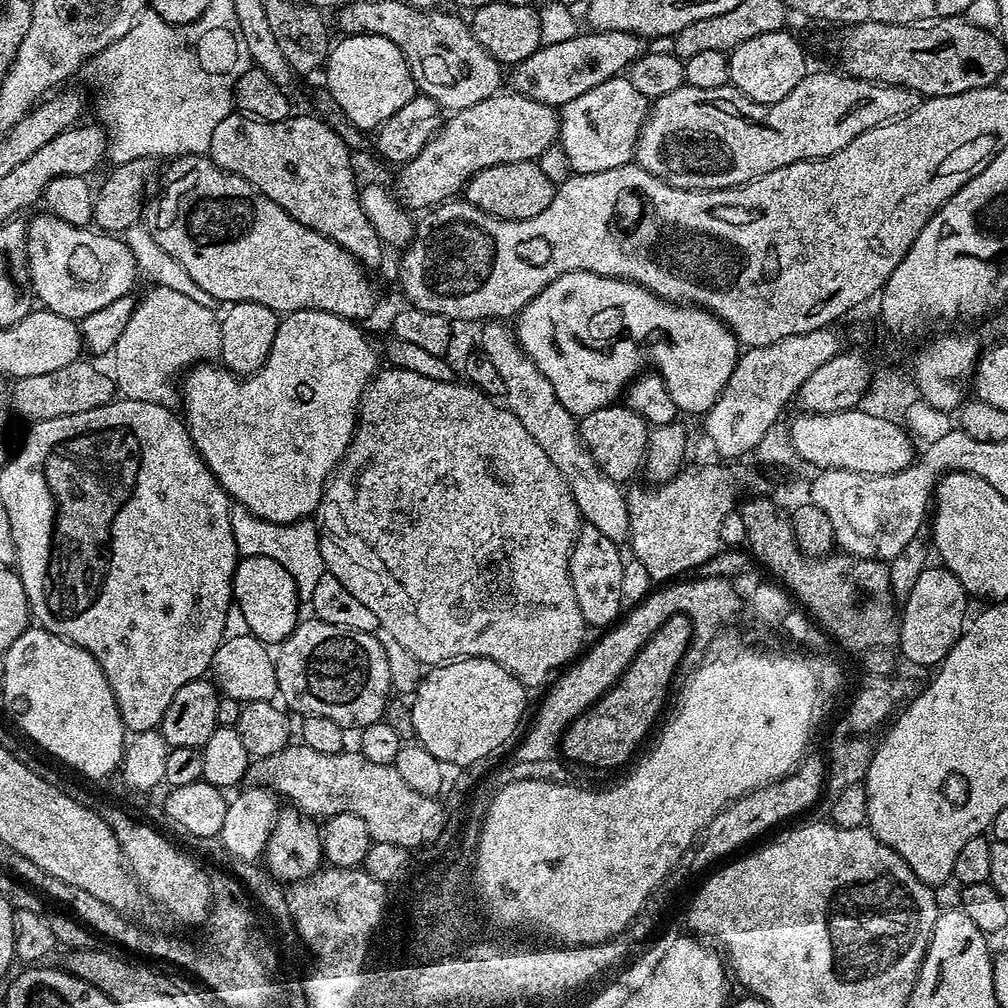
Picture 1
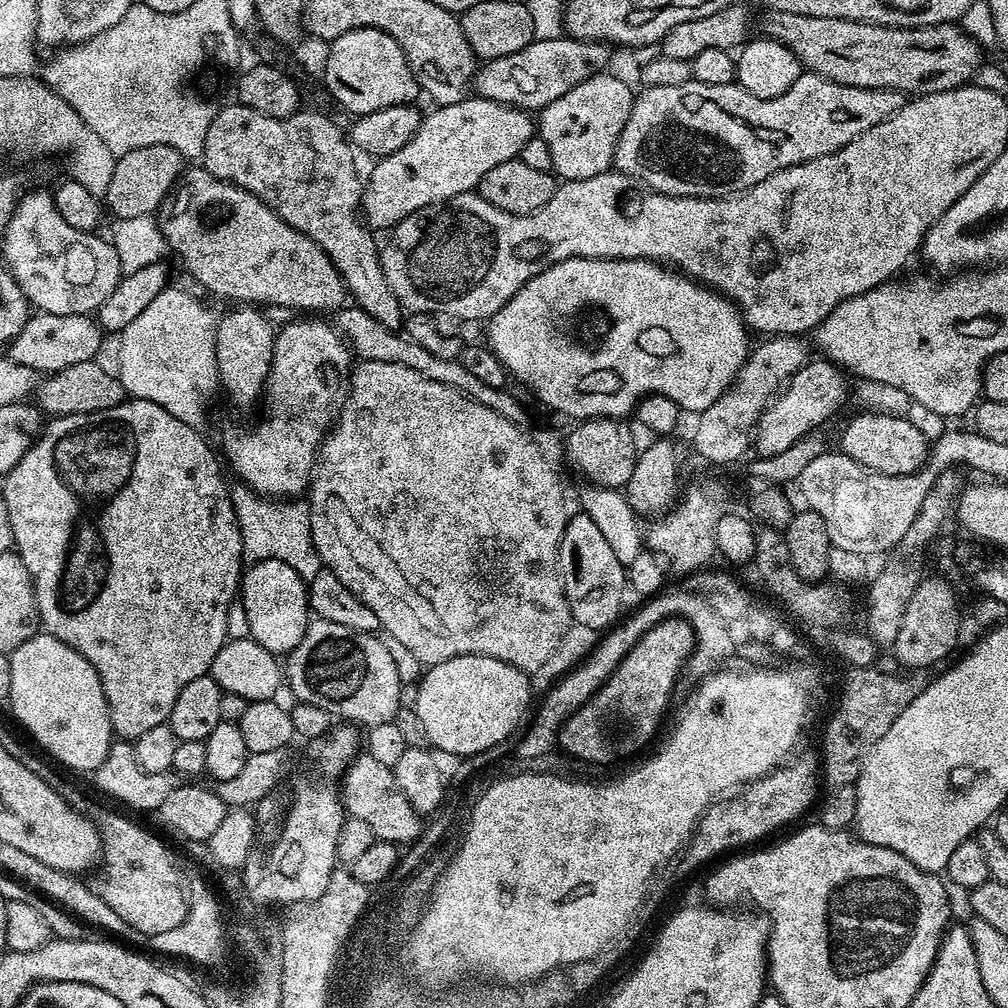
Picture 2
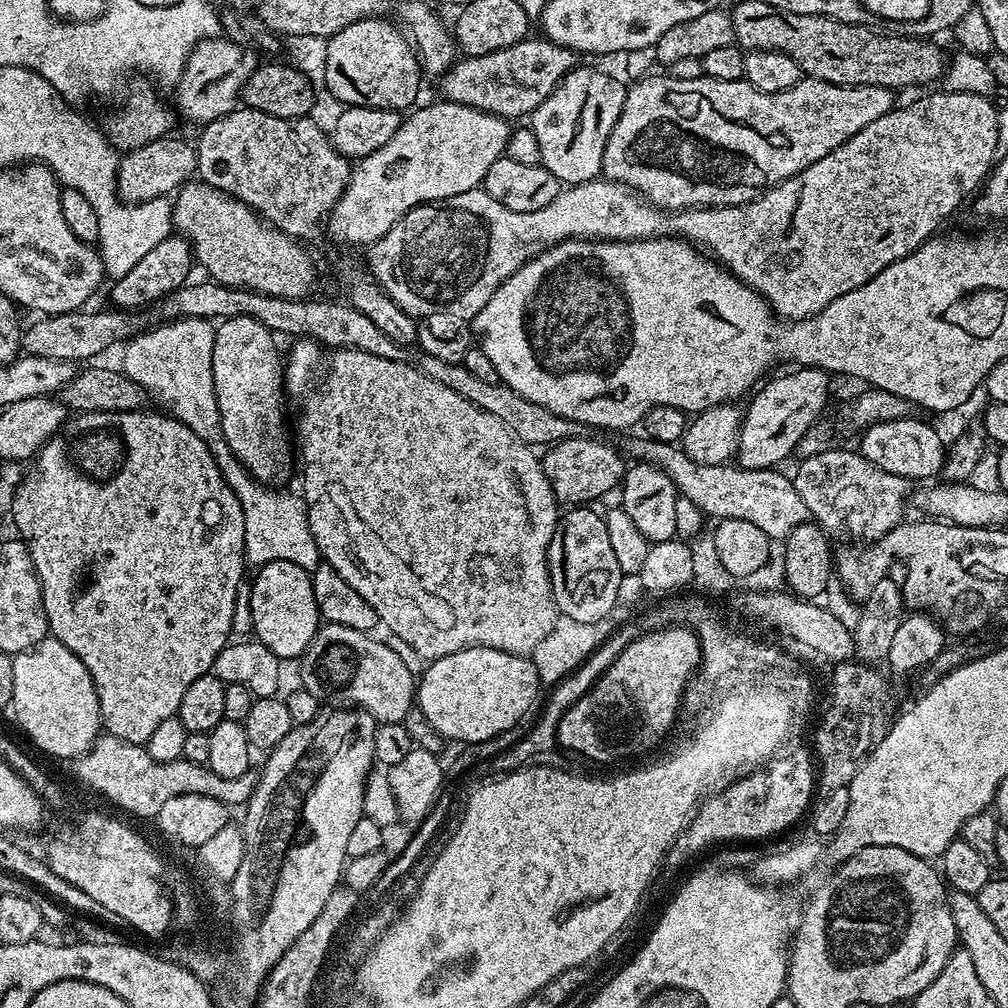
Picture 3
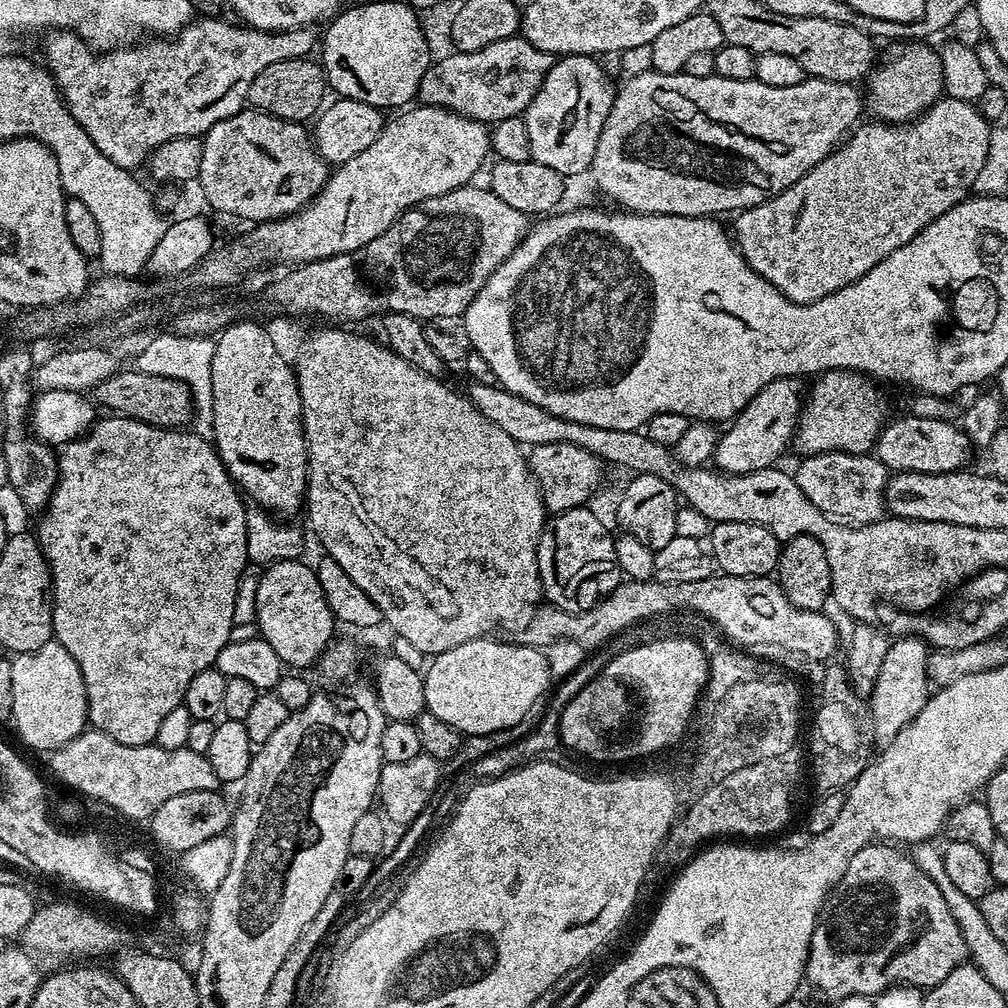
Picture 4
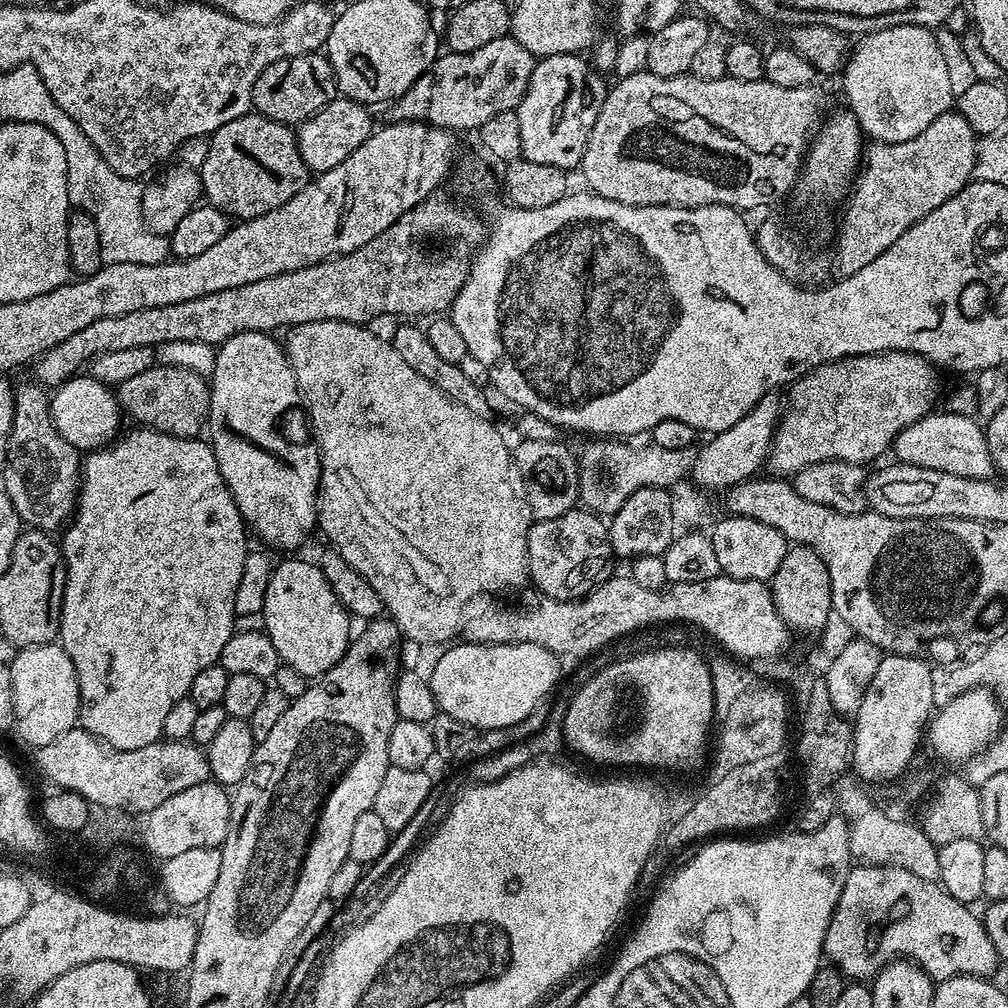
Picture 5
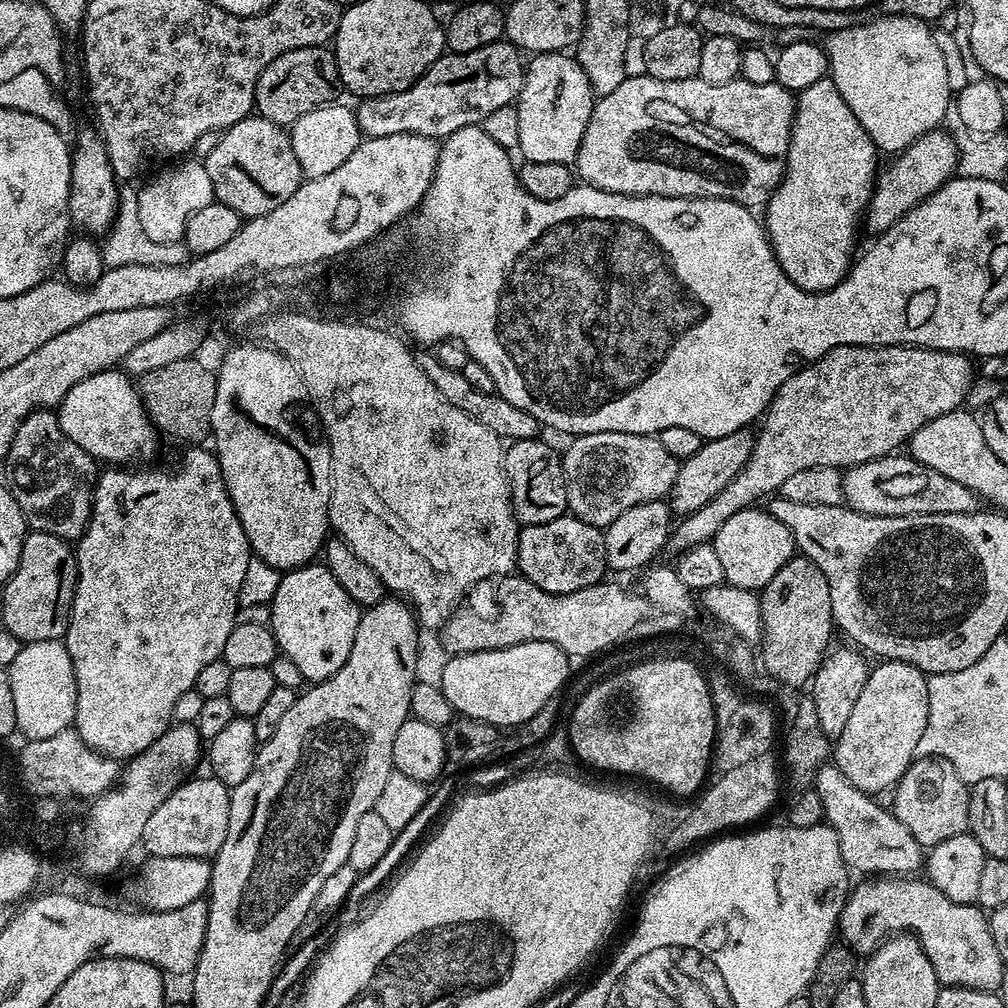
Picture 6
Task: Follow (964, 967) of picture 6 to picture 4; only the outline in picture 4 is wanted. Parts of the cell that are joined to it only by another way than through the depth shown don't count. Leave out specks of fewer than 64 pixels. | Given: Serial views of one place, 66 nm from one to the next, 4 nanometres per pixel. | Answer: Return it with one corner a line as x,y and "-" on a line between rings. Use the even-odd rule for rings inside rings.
870,843
862,850
858,850
858,854
854,854
854,858
850,858
850,866
846,866
846,874
842,874
842,878
832,889
822,909
822,918
817,919
816,929
812,935
810,950
808,951
806,980
807,983
812,983
829,1002
835,1002
847,996
870,996
875,998
893,986
911,986
927,990
933,988
938,982
942,982
942,978
946,978
946,974
950,974
950,970
954,970
958,965
969,959
966,939
962,936
962,930
958,928
958,923
955,922
953,915
950,914
950,909
946,906
942,891
938,890
938,886
930,878
926,878
926,874
922,874
922,870
918,870
918,866
912,861
911,855
904,853
903,856
898,849
886,848
882,844
885,843

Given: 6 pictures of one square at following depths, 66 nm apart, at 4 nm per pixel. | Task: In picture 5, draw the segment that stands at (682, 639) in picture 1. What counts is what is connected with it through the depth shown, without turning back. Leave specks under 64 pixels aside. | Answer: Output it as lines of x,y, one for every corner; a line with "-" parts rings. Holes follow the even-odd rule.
656,646
653,647
651,650
644,650
648,652
640,652
637,651
635,654
628,654
625,655
623,658
624,660
616,660
613,664
608,664
601,667
599,670
596,671
594,674
594,678
590,678
585,684
579,685
575,689
576,697
573,695
571,699
568,701
568,709
566,710
566,718
564,719
564,743
570,749
573,748
574,751
577,752
580,756
585,756
588,760
593,760
596,764
637,764
640,768
692,768
695,766
696,763
699,762
700,759
705,759
706,756
706,749
709,747
710,744
710,730
708,734
708,727
710,729
713,727
714,724
714,711
713,708
710,706
710,696
713,694
712,690
712,678
711,678
711,670
709,668
709,661
707,659
702,658
699,656
698,653
695,652
692,648
664,648
665,646

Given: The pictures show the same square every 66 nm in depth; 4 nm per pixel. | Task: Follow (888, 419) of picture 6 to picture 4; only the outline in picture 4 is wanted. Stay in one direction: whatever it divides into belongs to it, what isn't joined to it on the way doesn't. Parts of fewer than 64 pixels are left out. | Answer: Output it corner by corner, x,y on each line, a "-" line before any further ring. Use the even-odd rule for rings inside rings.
845,368
819,373
811,384
812,389
809,392
807,389
800,420
796,424
794,448
800,451
799,455
806,457
823,452
871,453
880,436
880,429
886,423
884,415
888,412
883,394
876,389
879,387
869,377
858,372
848,372

